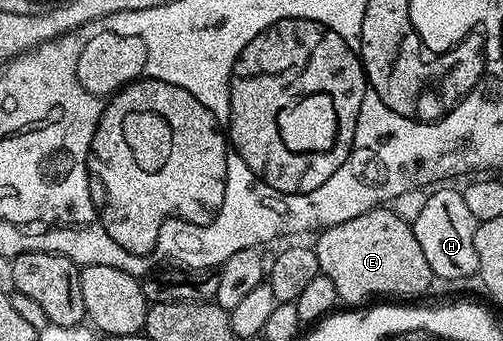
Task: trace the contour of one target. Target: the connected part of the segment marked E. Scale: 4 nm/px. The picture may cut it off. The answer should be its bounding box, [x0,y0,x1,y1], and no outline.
[314,207,434,305]

